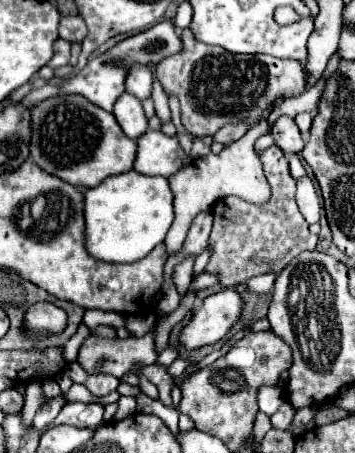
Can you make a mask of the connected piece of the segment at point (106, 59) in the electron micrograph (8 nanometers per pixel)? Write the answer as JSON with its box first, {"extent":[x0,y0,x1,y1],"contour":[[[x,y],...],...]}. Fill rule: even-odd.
{"extent":[62,20,180,112],"contour":[[[164,20],[164,22],[156,24],[156,26],[152,26],[150,30],[144,30],[140,34],[136,34],[136,36],[130,36],[130,38],[118,42],[114,48],[106,50],[104,54],[88,60],[84,70],[74,80],[66,82],[62,86],[62,90],[66,94],[82,94],[88,102],[96,104],[102,110],[112,112],[114,102],[124,92],[124,72],[128,72],[128,64],[134,64],[134,62],[158,64],[164,56],[176,54],[178,50],[180,50],[180,36],[176,34],[172,20]]]}

